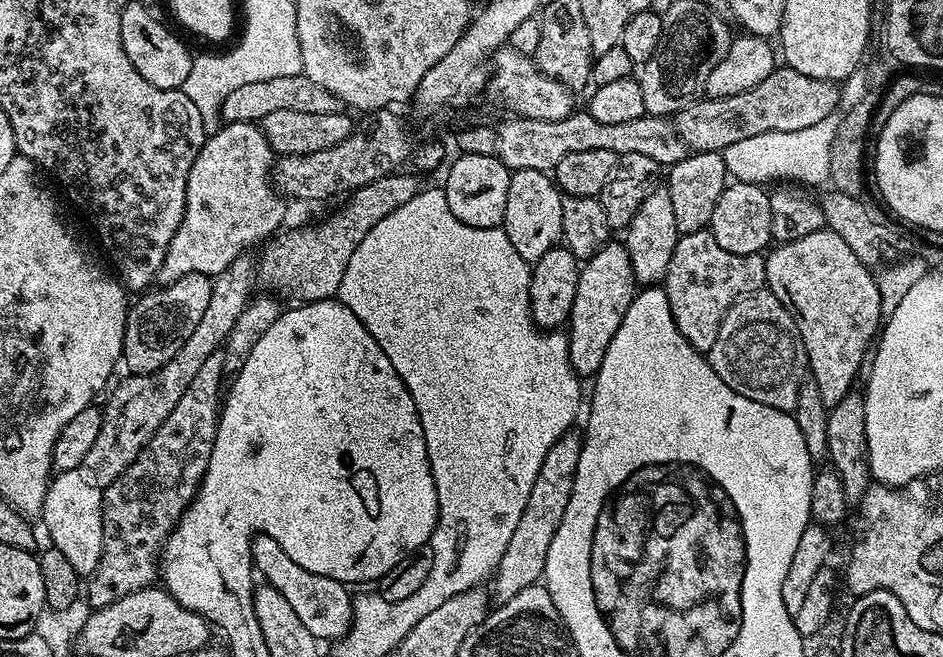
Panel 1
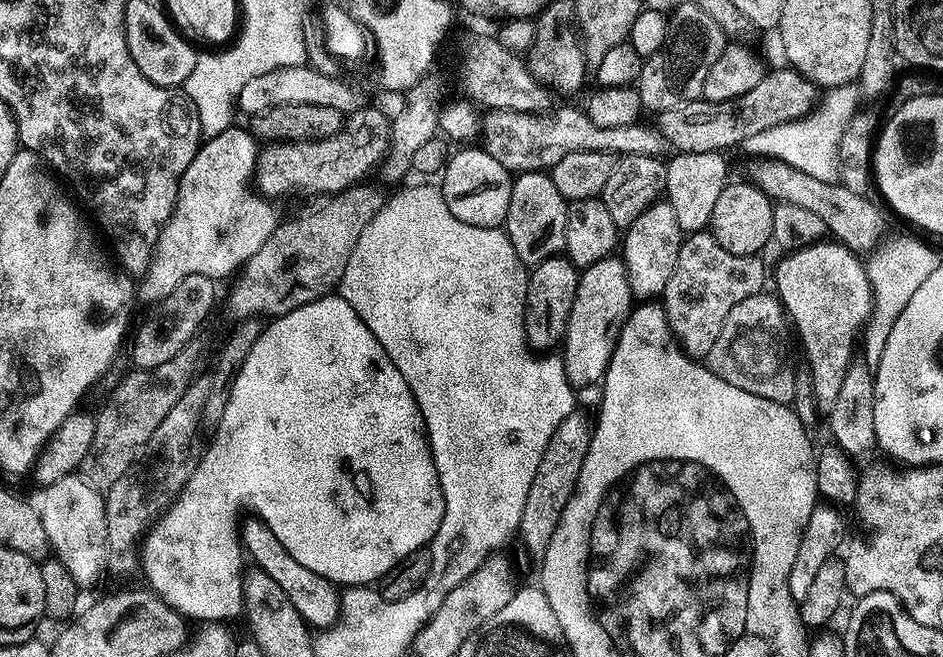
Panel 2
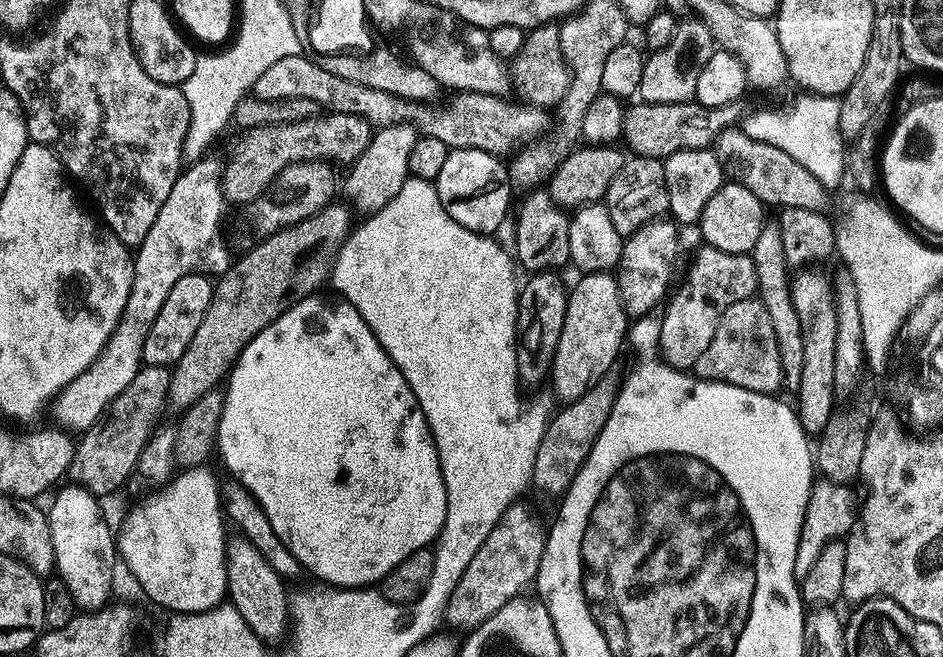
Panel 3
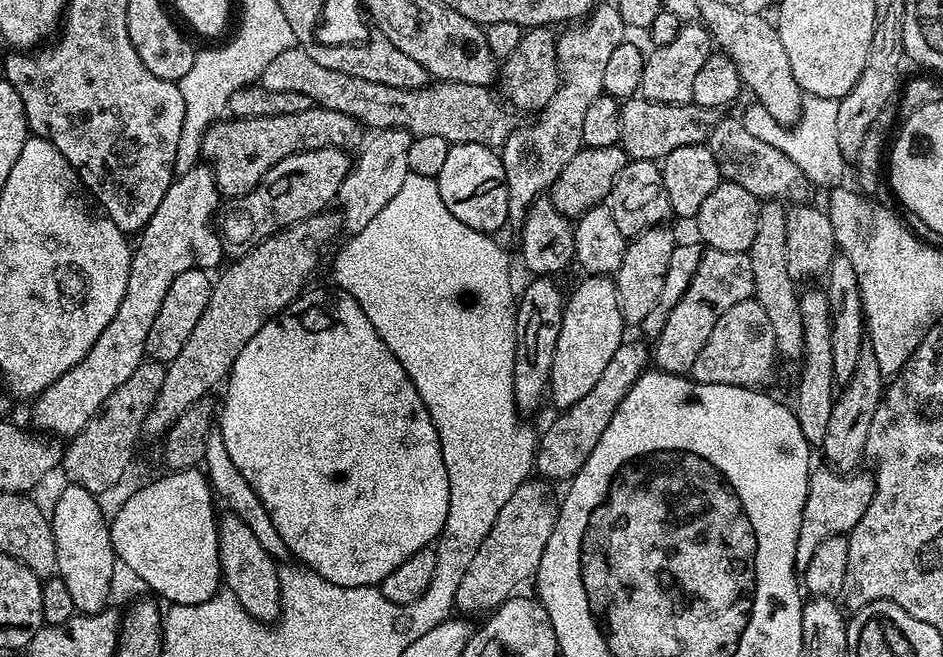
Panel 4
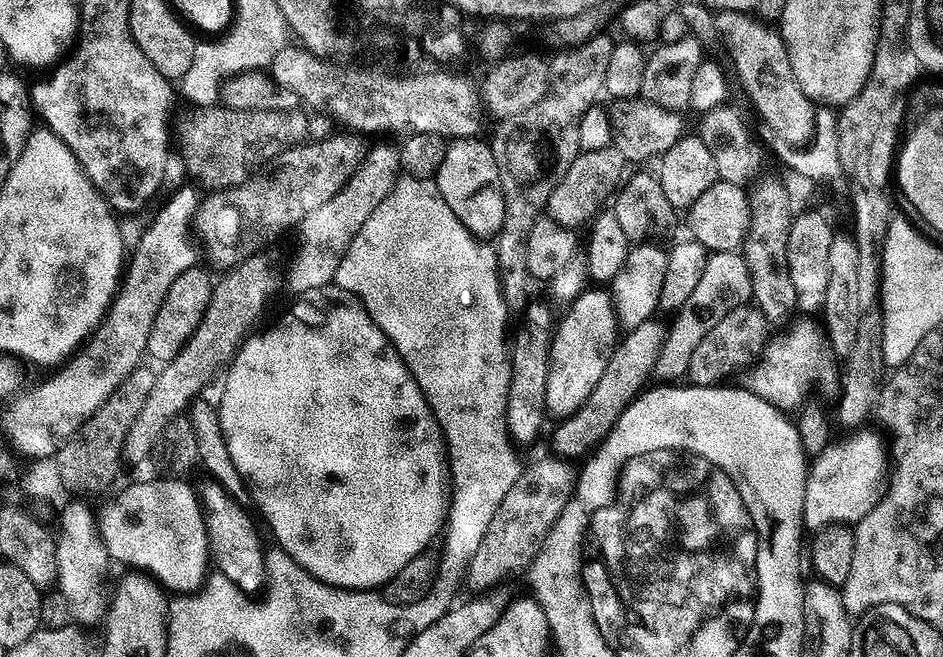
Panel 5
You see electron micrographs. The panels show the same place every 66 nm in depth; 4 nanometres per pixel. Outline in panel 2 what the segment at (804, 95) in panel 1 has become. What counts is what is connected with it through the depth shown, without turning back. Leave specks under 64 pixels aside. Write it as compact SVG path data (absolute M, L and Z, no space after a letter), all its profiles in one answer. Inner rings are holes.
M783 67L777 72L769 71L762 82L754 86L754 90L749 90L738 98L730 98L726 102L710 102L703 98L689 100L686 104L659 113L654 124L665 145L669 149L676 148L672 150L677 153L723 153L724 148L732 148L735 144L736 147L742 146L746 138L754 138L754 134L762 134L762 130L770 130L770 126L800 120L817 103L818 88L795 68Z

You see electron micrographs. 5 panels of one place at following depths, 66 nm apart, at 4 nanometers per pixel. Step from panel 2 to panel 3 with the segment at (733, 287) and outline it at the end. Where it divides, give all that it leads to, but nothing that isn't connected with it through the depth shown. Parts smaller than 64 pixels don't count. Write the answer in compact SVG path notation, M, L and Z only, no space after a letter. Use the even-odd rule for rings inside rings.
M700 246L688 264L684 281L679 284L680 281L663 305L664 316L659 317L658 349L659 355L673 368L692 370L714 339L714 330L727 308L757 295L754 262L748 254L726 254L726 250Z

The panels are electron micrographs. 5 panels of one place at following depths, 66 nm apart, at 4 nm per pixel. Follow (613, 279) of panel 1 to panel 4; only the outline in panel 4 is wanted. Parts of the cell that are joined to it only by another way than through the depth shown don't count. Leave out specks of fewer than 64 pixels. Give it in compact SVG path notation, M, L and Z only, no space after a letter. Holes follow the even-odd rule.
M588 276L571 293L567 293L562 314L562 330L558 330L558 346L554 346L554 366L550 381L550 400L563 410L586 398L594 382L606 370L614 350L626 339L626 325L618 306L616 285L606 276Z

